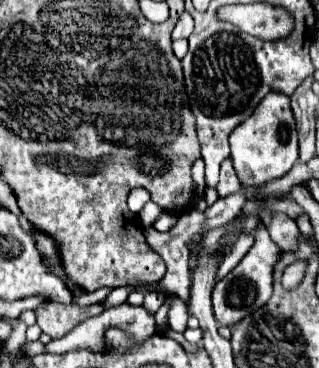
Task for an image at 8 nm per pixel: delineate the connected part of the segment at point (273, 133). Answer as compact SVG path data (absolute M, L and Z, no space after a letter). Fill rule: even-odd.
M270 92L258 104L256 112L230 134L230 148L236 174L244 186L260 186L288 174L298 162L298 130L290 108L290 96Z

